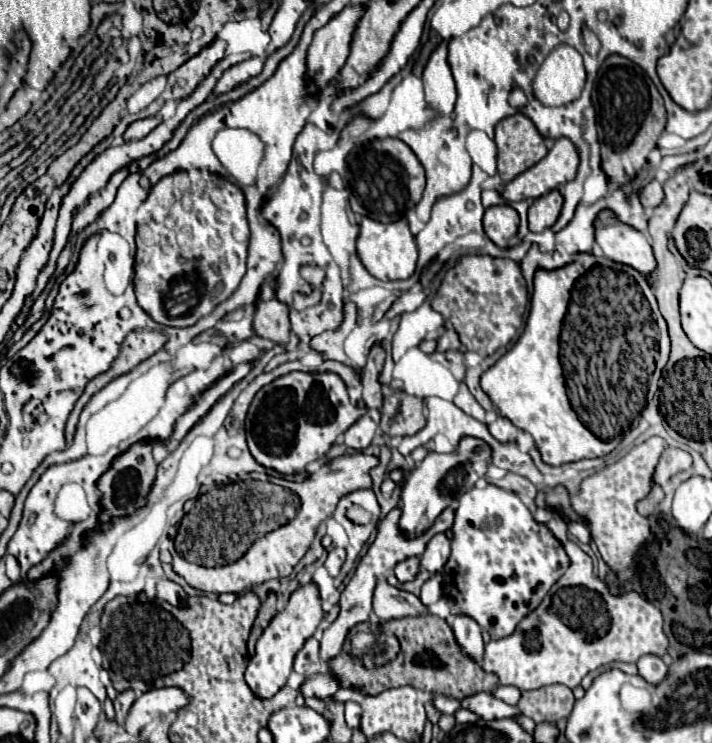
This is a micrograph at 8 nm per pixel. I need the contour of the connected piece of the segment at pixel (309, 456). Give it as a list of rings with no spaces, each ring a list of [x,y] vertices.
[[[289,372],[255,394],[245,422],[247,444],[261,466],[281,474],[293,474],[325,456],[335,438],[363,414],[367,414],[367,408],[351,404],[347,386],[337,374]]]

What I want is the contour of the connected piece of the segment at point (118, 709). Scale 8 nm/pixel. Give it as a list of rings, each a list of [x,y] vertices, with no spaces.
[[[123,690],[123,692],[117,694],[117,698],[113,700],[113,704],[115,704],[115,720],[117,720],[117,724],[123,726],[125,718],[127,718],[127,712],[129,712],[129,708],[131,708],[133,702],[135,702],[135,694],[133,694],[133,690]]]

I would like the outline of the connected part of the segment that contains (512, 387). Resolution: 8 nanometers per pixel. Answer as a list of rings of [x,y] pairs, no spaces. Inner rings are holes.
[[[587,252],[577,254],[577,258],[567,266],[555,270],[539,268],[535,272],[535,290],[523,336],[519,336],[519,340],[495,362],[495,366],[481,376],[481,388],[489,394],[501,416],[507,416],[517,428],[529,432],[535,438],[543,460],[553,466],[609,454],[619,444],[625,430],[631,428],[631,418],[637,416],[637,410],[633,410],[633,414],[619,410],[617,424],[607,422],[607,428],[597,434],[577,418],[577,412],[569,406],[569,396],[565,394],[565,378],[561,378],[559,362],[559,336],[569,306],[569,290],[573,290],[573,282],[577,282],[589,266],[597,266],[597,262],[601,262],[601,258]]]

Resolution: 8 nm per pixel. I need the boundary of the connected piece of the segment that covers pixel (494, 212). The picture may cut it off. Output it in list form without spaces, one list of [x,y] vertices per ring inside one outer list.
[[[507,204],[491,206],[485,210],[483,216],[483,228],[489,240],[493,240],[497,246],[507,248],[509,240],[517,234],[519,228],[519,214]]]

